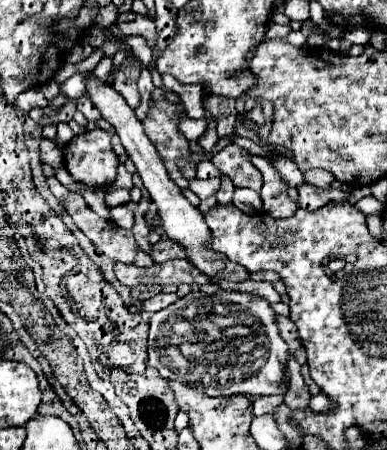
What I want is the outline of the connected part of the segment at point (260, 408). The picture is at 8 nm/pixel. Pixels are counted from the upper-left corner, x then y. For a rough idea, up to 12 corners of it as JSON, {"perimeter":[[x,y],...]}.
{"perimeter":[[283,395],[256,397],[254,415],[272,414]]}

